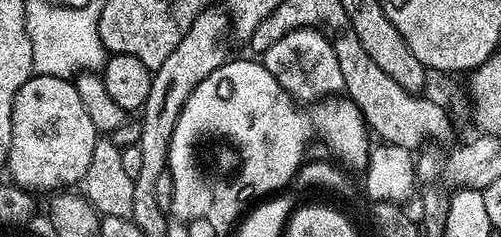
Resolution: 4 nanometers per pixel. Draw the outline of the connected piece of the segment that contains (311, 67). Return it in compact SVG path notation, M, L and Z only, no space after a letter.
M310 27L290 31L288 35L281 37L281 41L269 45L269 49L262 52L261 62L269 69L269 73L273 73L273 77L277 77L283 90L300 104L308 105L307 103L313 102L314 99L323 101L328 97L338 96L343 91L341 65L337 62L337 53L333 53L333 45L320 31L313 31Z

